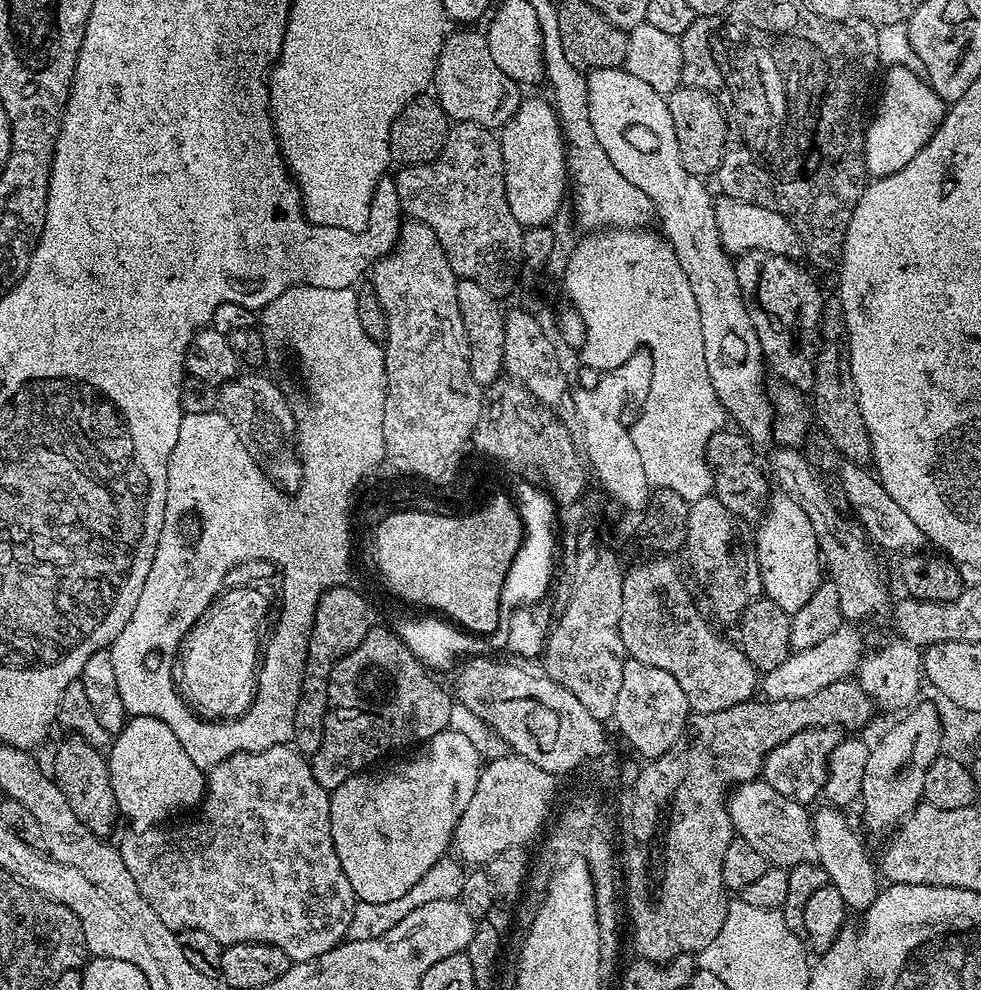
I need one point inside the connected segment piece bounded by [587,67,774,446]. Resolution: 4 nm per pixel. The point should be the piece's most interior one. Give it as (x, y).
(632, 122)

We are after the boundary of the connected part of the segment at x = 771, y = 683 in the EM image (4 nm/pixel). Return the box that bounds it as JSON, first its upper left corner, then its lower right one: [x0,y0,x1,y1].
[758,622,866,699]

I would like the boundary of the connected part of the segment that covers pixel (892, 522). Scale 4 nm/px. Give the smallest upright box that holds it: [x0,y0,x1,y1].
[838,460,928,554]

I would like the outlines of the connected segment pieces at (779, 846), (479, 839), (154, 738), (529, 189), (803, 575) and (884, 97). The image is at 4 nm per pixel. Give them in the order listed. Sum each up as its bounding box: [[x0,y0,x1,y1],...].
[[728,778,817,869],[451,755,557,866],[106,716,205,826],[498,97,568,228],[754,491,822,614],[864,68,946,177]]

